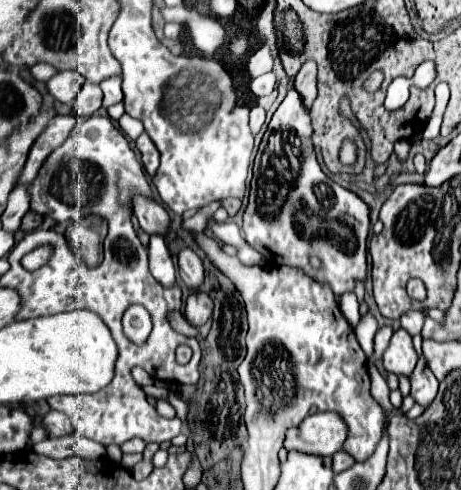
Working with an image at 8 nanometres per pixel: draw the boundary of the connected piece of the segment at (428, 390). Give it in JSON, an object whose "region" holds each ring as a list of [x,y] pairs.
{"region":[[[418,361],[414,371],[410,373],[410,397],[420,403],[422,407],[428,407],[430,401],[434,399],[436,391],[438,391],[438,381],[436,377],[430,373],[426,361]]]}

